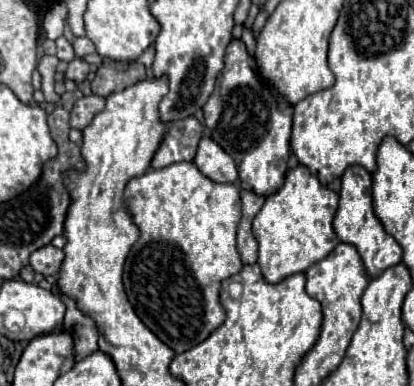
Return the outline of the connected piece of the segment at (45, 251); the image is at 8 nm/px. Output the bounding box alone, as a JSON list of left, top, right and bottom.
[31,245,63,277]

